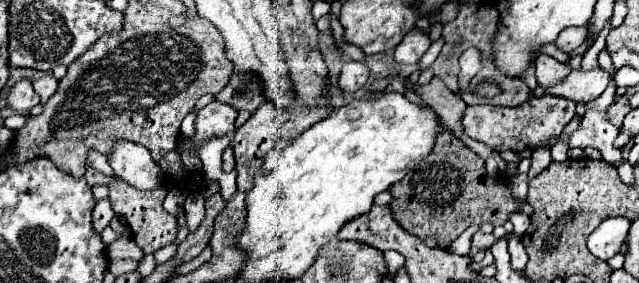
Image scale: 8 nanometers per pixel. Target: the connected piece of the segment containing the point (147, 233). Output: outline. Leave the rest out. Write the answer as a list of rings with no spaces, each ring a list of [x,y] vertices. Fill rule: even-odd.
[[[87,166],[87,172],[85,172],[85,178],[87,178],[87,184],[109,184],[109,200],[111,200],[111,208],[115,210],[117,216],[123,216],[129,226],[131,226],[131,234],[135,238],[135,242],[141,246],[141,250],[145,254],[153,254],[155,250],[171,244],[177,236],[177,224],[175,224],[175,218],[163,210],[163,198],[167,194],[167,186],[159,186],[157,190],[153,192],[139,192],[135,190],[133,186],[127,186],[123,180],[119,178],[109,178],[93,168]]]

